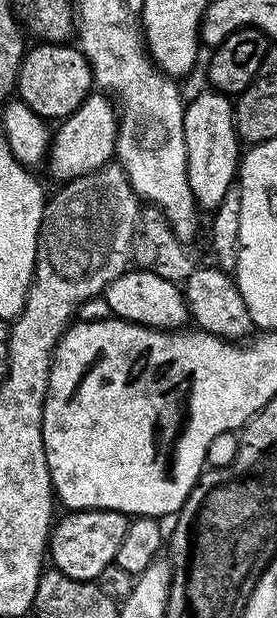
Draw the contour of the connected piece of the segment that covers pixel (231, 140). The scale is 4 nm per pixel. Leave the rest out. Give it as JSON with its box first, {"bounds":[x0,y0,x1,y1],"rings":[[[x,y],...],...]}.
{"bounds":[183,93,241,212],"rings":[[[210,93],[199,94],[186,103],[183,127],[189,160],[189,188],[193,188],[196,203],[204,211],[214,212],[227,198],[239,173],[241,134],[237,129],[237,111],[232,99],[223,93]]]}

